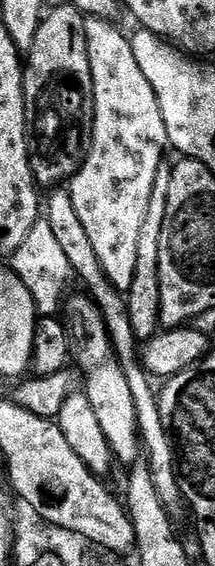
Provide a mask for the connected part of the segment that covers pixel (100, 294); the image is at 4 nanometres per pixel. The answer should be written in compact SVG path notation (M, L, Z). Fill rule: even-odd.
M53 187L48 190L49 198L46 196L43 201L43 219L51 223L51 231L55 240L63 247L67 255L67 263L71 263L73 276L79 282L86 285L88 296L96 303L98 311L103 315L105 326L109 332L109 341L113 345L113 352L117 362L126 376L130 385L131 395L134 396L137 426L140 438L142 439L145 451L147 449L147 460L149 470L155 482L155 489L159 499L163 501L167 509L173 509L178 502L182 502L182 495L176 475L176 456L172 438L164 429L160 419L160 409L156 390L151 389L152 380L139 360L139 338L135 331L131 331L131 319L127 315L125 298L119 290L114 287L103 275L103 267L99 267L99 259L95 256L95 250L91 248L91 239L83 227L79 215L75 215L75 203L71 203L71 195L68 188Z

